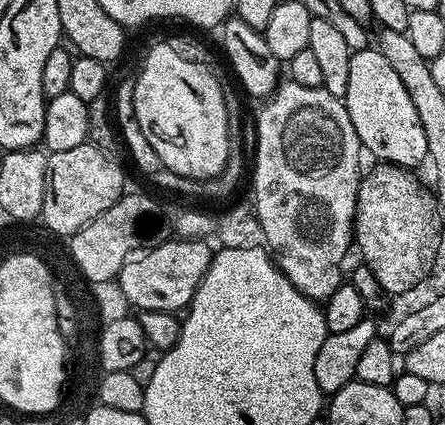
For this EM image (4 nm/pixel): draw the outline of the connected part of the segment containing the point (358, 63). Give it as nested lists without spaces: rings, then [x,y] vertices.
[[[377,49],[356,51],[349,61],[349,89],[345,96],[347,112],[353,121],[353,129],[359,138],[360,148],[376,160],[396,163],[398,167],[414,169],[427,154],[425,129],[417,118],[417,109],[397,77],[397,69],[385,61]]]

